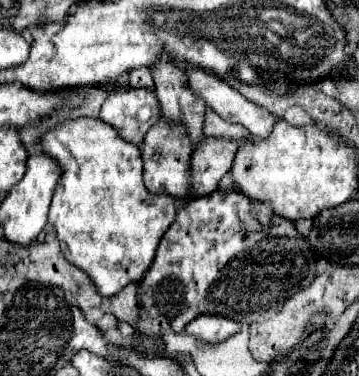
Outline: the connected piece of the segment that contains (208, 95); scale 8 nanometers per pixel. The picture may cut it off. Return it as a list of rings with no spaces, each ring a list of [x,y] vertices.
[[[190,68],[188,82],[190,88],[204,100],[206,106],[218,112],[224,120],[242,124],[244,128],[250,130],[250,134],[254,134],[260,140],[270,136],[274,124],[278,122],[278,118],[270,114],[266,108],[252,104],[240,92],[230,88],[224,80],[210,76],[202,68]]]

